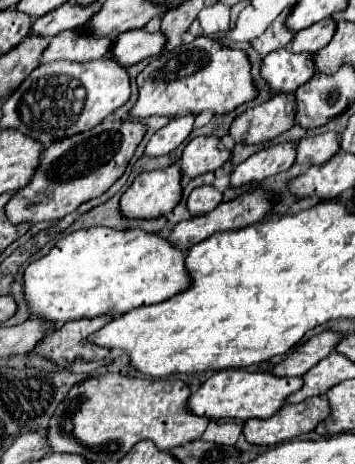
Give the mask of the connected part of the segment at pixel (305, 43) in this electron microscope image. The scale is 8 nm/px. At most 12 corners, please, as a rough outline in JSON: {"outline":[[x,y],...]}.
{"outline":[[322,19],[294,33],[292,53],[320,51],[330,43],[336,23]]}

